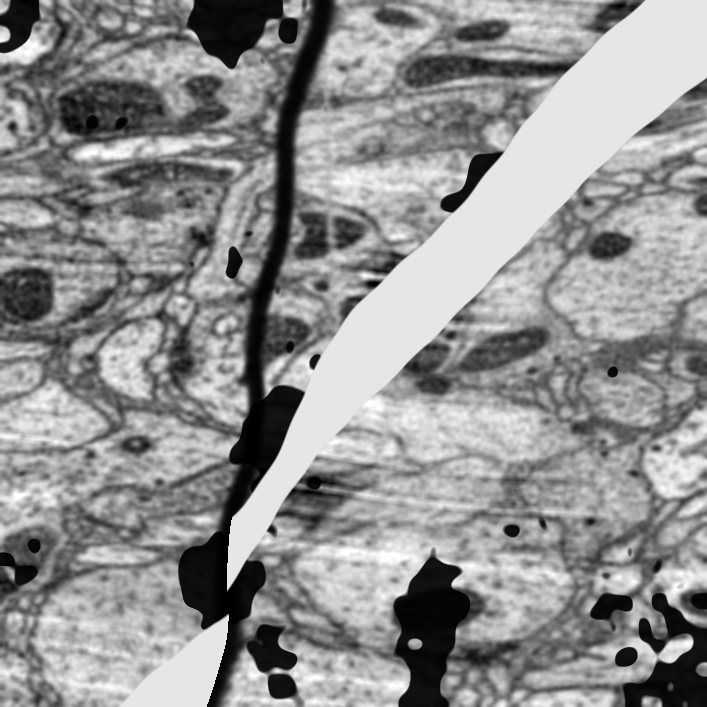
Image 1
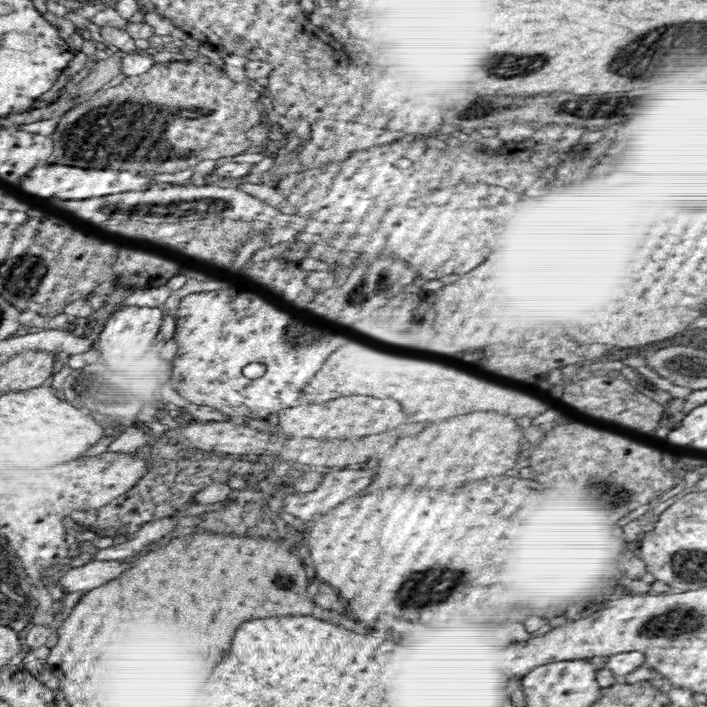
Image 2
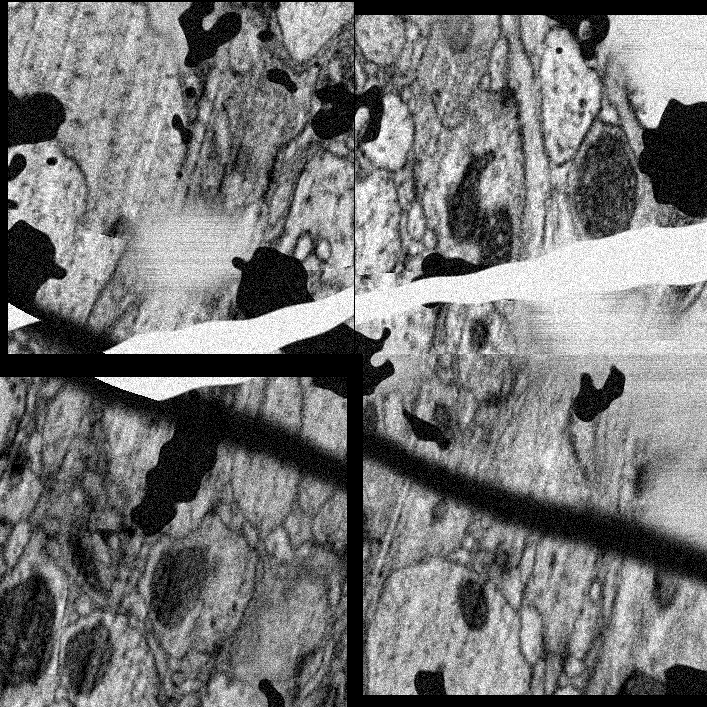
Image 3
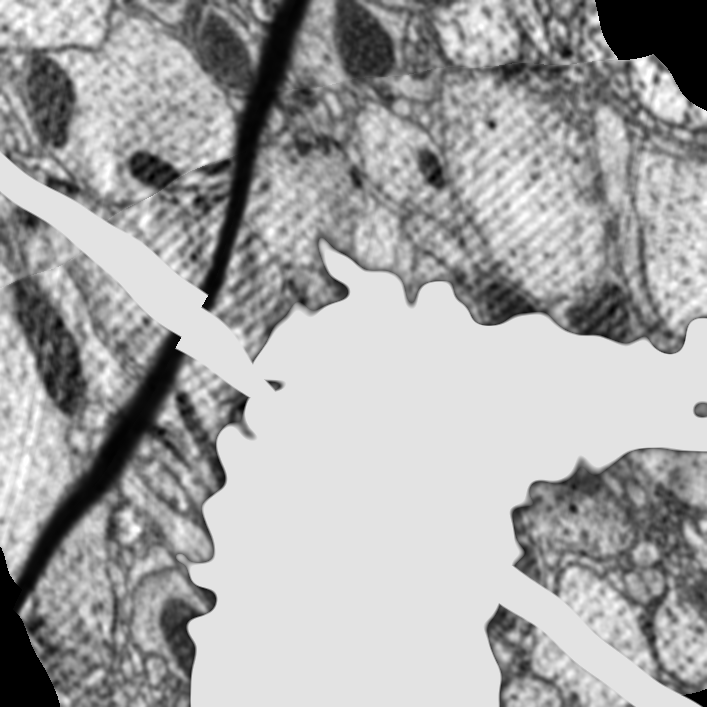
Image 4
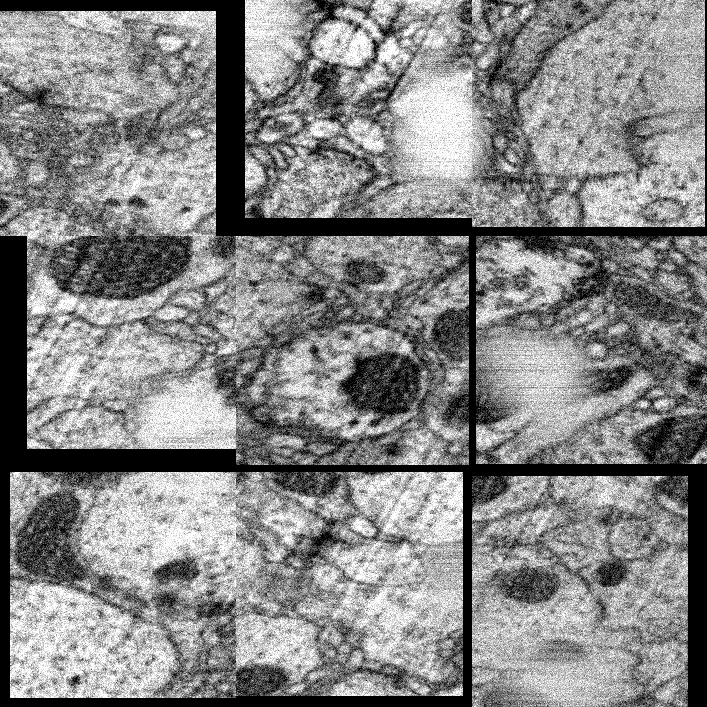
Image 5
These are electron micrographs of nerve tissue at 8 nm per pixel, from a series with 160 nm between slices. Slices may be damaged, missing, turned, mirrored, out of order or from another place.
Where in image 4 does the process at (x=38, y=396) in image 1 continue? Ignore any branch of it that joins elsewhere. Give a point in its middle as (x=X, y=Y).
(x=596, y=624)

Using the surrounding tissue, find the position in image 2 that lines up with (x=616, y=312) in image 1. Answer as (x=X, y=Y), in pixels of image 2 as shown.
(x=603, y=315)

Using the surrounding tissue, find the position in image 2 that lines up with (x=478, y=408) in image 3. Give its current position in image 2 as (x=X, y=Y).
(x=334, y=273)

